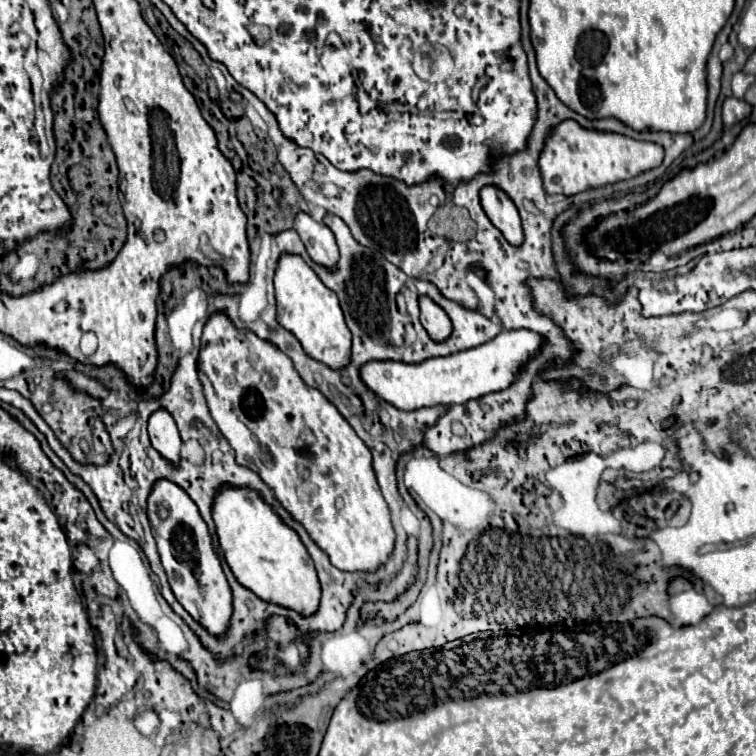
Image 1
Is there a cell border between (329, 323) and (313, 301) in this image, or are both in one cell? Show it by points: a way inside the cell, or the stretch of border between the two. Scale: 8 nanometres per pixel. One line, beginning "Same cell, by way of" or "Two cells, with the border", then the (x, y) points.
Same cell, by way of (326, 311)

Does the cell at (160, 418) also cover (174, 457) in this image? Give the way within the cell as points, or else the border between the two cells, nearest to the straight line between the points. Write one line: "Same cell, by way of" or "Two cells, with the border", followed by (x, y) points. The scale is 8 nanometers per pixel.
Same cell, by way of (163, 438)

